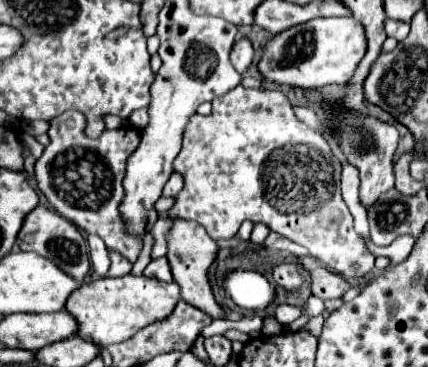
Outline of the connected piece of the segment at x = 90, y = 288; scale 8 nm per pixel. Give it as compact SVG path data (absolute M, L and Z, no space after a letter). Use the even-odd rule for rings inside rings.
M129 273L119 279L103 277L91 283L83 283L81 289L71 293L71 297L67 299L67 311L73 313L79 323L79 337L107 347L111 343L121 343L133 337L139 329L155 321L167 319L167 315L173 313L179 299L181 289L175 281L163 283L159 279L147 279L143 275L135 277Z

